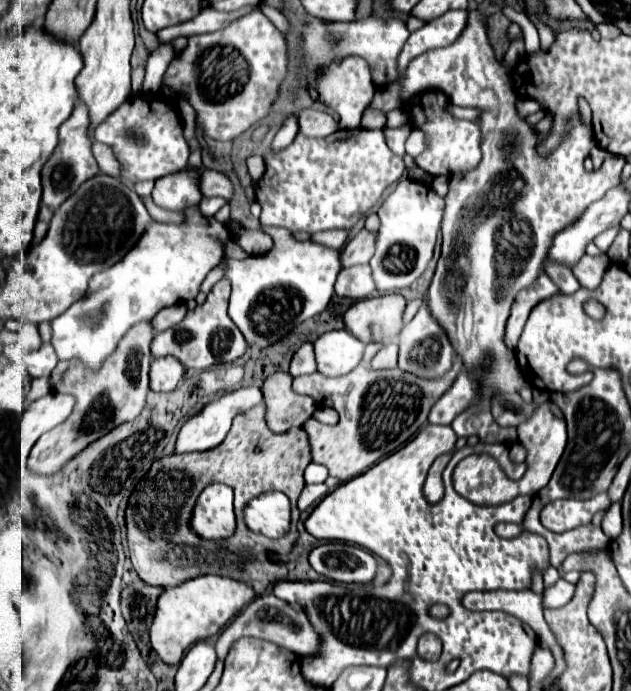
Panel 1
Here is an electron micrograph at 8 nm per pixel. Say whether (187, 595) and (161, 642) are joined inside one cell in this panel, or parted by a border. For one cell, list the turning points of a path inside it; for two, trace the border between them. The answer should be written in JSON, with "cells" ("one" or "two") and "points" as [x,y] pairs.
{"cells":"one","points":[[166,618]]}

